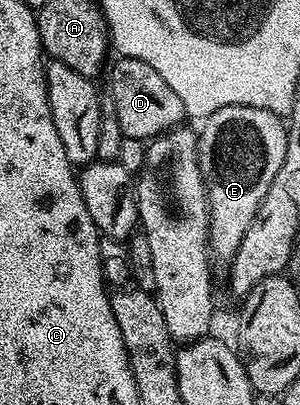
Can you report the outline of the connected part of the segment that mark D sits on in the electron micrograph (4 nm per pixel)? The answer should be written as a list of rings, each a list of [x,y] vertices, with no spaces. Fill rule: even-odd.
[[[125,57],[110,71],[110,91],[108,97],[114,103],[114,112],[120,121],[120,129],[127,140],[153,140],[165,131],[173,131],[187,118],[184,105],[175,91],[165,83],[164,77],[152,69],[152,65],[144,65],[144,61],[136,61]]]

